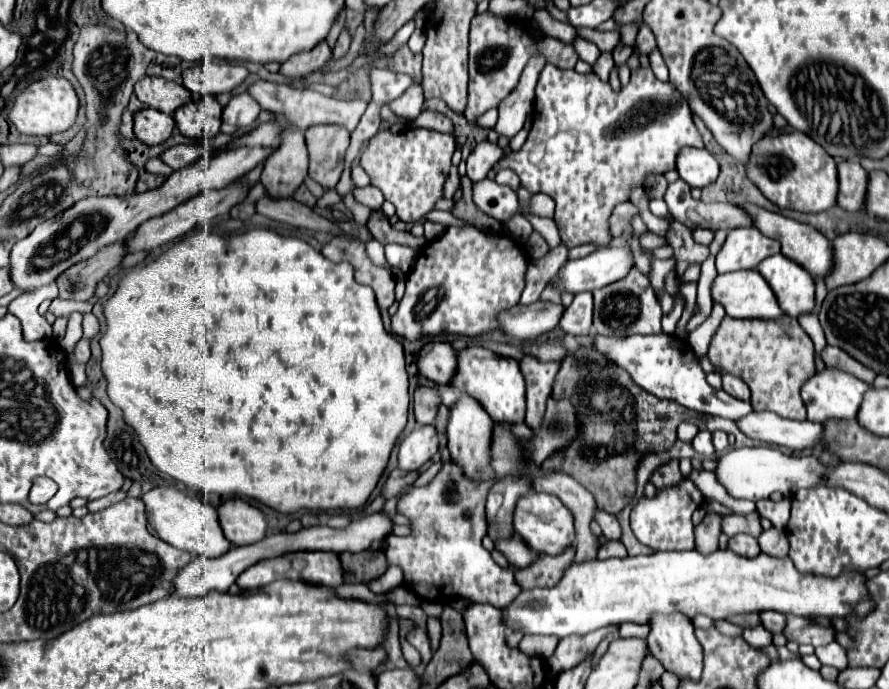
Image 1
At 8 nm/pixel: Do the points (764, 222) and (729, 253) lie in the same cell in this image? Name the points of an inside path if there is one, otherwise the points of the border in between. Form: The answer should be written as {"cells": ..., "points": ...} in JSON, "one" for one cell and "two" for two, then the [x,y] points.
{"cells":"two","points":[[752,226],[758,229],[758,231],[762,233],[762,235],[779,241],[781,245],[781,252]]}

